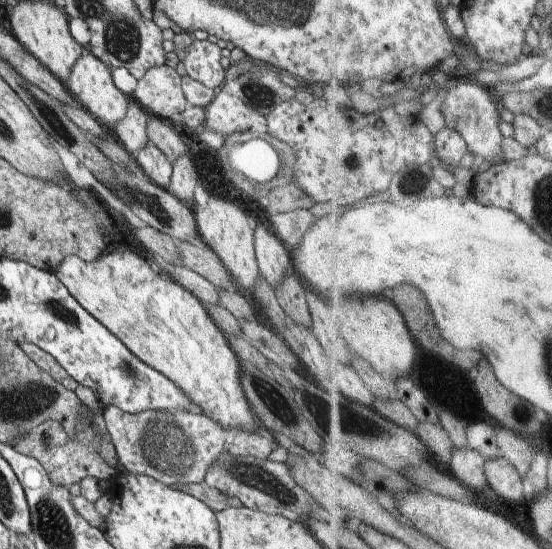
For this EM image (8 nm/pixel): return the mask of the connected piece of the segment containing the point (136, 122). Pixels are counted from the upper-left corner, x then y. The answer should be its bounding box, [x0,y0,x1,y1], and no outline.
[112,99,148,156]

